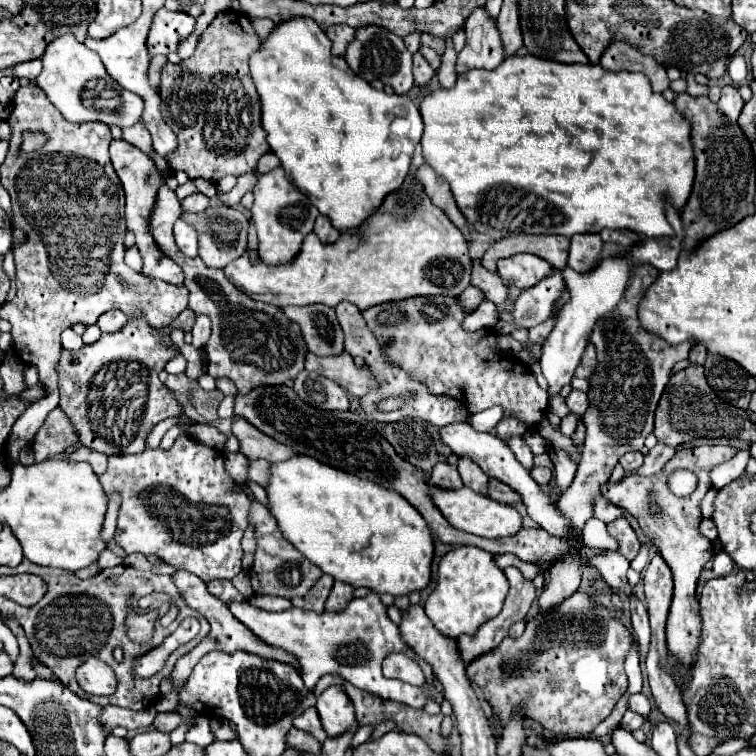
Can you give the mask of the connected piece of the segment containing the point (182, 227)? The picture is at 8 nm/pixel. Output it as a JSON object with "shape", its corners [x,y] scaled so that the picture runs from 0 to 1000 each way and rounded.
{"shape":[[[233,291],[233,296],[230,296],[230,317],[233,317],[233,325],[235,325],[235,331],[241,336],[246,336],[251,341],[262,339],[259,304],[251,296],[246,296],[241,291]]]}

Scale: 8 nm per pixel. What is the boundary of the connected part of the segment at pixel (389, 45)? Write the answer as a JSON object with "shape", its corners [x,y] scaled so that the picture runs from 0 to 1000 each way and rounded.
{"shape":[[[505,34],[474,37],[468,53],[458,63],[458,82],[476,103],[484,103],[487,108],[505,106],[511,114],[519,114],[524,124],[537,124],[548,114],[545,71],[534,61],[529,48],[519,45],[516,40],[508,40]]]}

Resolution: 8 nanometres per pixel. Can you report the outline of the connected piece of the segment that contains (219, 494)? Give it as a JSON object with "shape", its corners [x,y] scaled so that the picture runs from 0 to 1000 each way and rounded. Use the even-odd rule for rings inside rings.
{"shape":[[[238,577],[225,595],[190,595],[177,603],[146,603],[143,622],[132,630],[140,656],[161,656],[156,675],[153,720],[169,733],[185,730],[190,735],[206,733],[217,738],[225,749],[249,754],[267,765],[270,770],[283,765],[310,765],[320,751],[320,725],[317,714],[328,696],[325,683],[331,672],[331,659],[312,648],[312,638],[296,624],[296,603],[251,577]]]}

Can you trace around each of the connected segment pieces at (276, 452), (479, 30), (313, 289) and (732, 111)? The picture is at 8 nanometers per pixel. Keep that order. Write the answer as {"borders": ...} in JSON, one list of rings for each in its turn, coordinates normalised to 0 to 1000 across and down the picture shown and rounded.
{"borders":[[[[307,550],[307,574],[317,582],[317,598],[328,606],[352,606],[354,611],[370,611],[389,601],[386,593],[354,579],[339,569],[325,553]]],[[[643,8],[624,13],[614,29],[616,61],[606,71],[603,95],[611,98],[622,90],[656,90],[667,79],[667,61],[661,56],[656,26],[648,24]]],[[[566,259],[558,262],[553,278],[542,288],[529,288],[519,283],[495,283],[487,288],[471,307],[452,307],[450,315],[442,323],[429,325],[423,315],[418,315],[415,307],[410,307],[402,315],[397,336],[384,349],[365,349],[354,352],[347,341],[333,344],[331,331],[325,331],[317,341],[307,344],[296,360],[302,370],[315,378],[320,386],[336,392],[336,389],[352,389],[352,399],[376,407],[376,405],[405,405],[405,402],[431,402],[444,405],[452,397],[460,397],[471,402],[476,410],[484,410],[487,405],[532,397],[542,392],[608,392],[611,384],[622,376],[622,339],[619,325],[611,312],[611,307],[590,288],[590,283],[577,275]]],[[[958,114],[955,116],[955,127],[952,127],[952,135],[950,135],[950,143],[966,161],[976,159],[981,138],[984,138],[984,132],[979,130],[979,124],[976,124],[976,119],[971,114]]]]}

